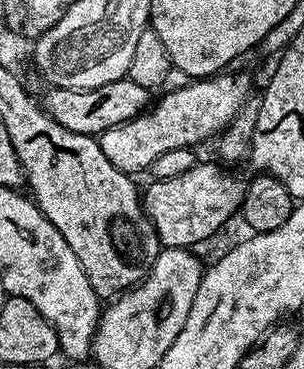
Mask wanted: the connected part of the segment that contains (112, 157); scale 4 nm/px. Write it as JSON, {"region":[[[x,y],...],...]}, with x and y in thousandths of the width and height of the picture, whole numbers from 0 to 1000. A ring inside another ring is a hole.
{"region":[[[717,198],[625,220],[609,238],[549,257],[556,279],[507,276],[467,312],[447,312],[431,328],[405,339],[365,339],[365,350],[326,369],[339,425],[352,425],[378,458],[438,480],[447,463],[487,466],[503,439],[536,425],[536,415],[563,415],[563,404],[635,404],[645,388],[724,366],[826,255],[813,206],[753,201]]]}

